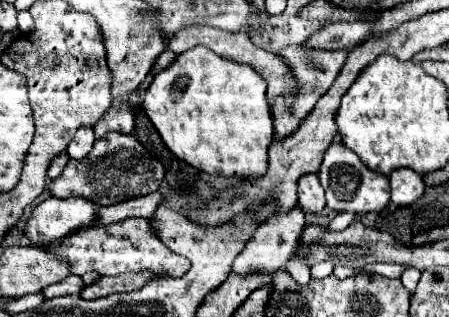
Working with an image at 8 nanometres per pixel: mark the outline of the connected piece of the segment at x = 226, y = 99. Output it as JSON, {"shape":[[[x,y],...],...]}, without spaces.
{"shape":[[[196,46],[176,56],[176,62],[156,74],[144,96],[144,110],[162,136],[168,150],[196,170],[214,176],[258,176],[266,170],[268,146],[274,136],[274,122],[266,104],[266,82],[250,66],[226,60],[216,52]]]}

